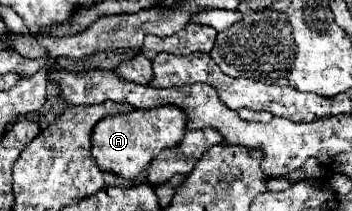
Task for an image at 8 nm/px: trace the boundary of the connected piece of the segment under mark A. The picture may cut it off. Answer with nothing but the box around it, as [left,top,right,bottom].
[92,105,186,179]

